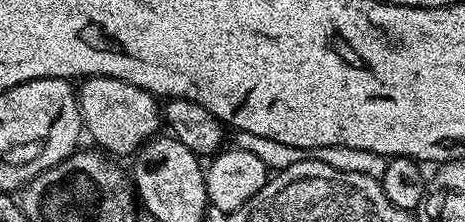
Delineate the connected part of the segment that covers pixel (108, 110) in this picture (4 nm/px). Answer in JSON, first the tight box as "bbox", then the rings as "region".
{"bbox":[76,77,160,158],"region":[[[88,77],[77,86],[76,92],[85,136],[90,136],[99,145],[95,145],[99,150],[115,158],[122,157],[125,153],[137,153],[159,132],[160,105],[154,94],[132,83],[124,83],[124,79]]]}

